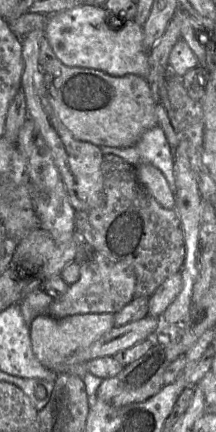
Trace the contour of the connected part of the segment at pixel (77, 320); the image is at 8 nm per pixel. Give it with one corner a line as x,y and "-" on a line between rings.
112,313
76,314
61,319
40,315
29,324
32,350
44,367
58,374
70,372
83,378
87,373
86,363
66,365
67,360
75,352
90,346
114,326

